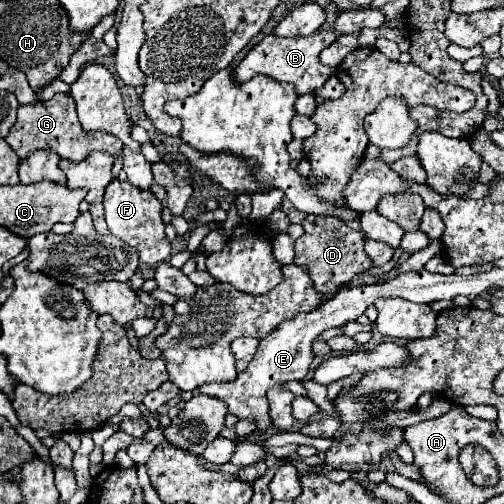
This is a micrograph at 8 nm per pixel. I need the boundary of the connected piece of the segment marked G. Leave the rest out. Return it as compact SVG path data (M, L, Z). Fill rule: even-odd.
M54 94L50 100L34 104L34 106L20 106L18 108L18 120L10 134L6 136L6 142L12 146L12 150L24 160L28 154L36 150L54 150L60 158L70 158L72 162L82 162L92 152L106 152L118 158L122 152L122 142L106 132L88 132L80 126L76 116L76 104L70 94Z

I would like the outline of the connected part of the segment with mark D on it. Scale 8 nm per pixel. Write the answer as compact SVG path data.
M306 214L306 218L302 220L302 228L304 228L304 236L294 240L294 252L296 252L294 264L308 270L318 292L332 294L354 274L374 268L374 262L364 252L364 242L366 242L364 234L348 228L340 218Z

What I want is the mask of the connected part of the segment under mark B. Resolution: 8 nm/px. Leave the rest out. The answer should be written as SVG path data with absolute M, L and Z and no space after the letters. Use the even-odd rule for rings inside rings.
M314 32L312 36L300 36L300 38L274 38L274 36L266 36L262 42L258 42L248 54L246 58L234 68L234 84L242 84L250 78L254 78L256 74L264 74L276 82L288 82L294 84L296 94L310 94L318 88L324 86L326 78L330 78L336 70L322 66L318 54L330 46L336 40L334 32Z

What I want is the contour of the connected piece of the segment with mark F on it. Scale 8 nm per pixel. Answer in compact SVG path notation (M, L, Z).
M114 180L108 184L104 194L104 218L114 236L124 240L128 246L136 248L140 254L140 262L148 266L156 266L170 256L170 242L164 234L164 222L160 218L160 202L152 192L142 192L130 182Z

